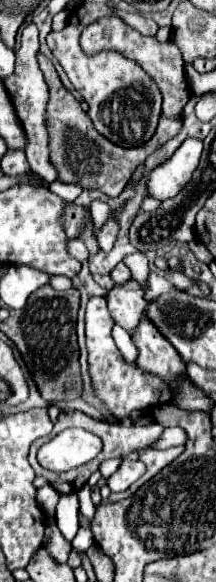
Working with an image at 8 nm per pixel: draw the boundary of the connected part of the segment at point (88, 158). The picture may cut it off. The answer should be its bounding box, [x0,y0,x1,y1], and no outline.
[37,52,181,198]

